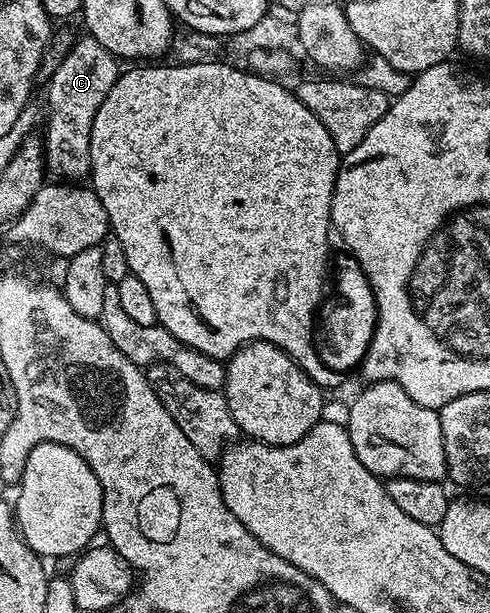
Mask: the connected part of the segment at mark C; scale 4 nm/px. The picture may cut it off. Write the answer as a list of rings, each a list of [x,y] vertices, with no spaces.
[[[91,36],[78,37],[74,41],[70,54],[63,64],[55,71],[55,76],[50,80],[47,93],[49,93],[49,123],[45,126],[45,150],[48,153],[45,156],[47,161],[48,173],[54,179],[60,180],[65,184],[81,184],[90,177],[91,168],[91,130],[95,124],[95,114],[99,112],[99,104],[107,100],[107,92],[115,84],[119,73],[118,59],[99,40]]]

